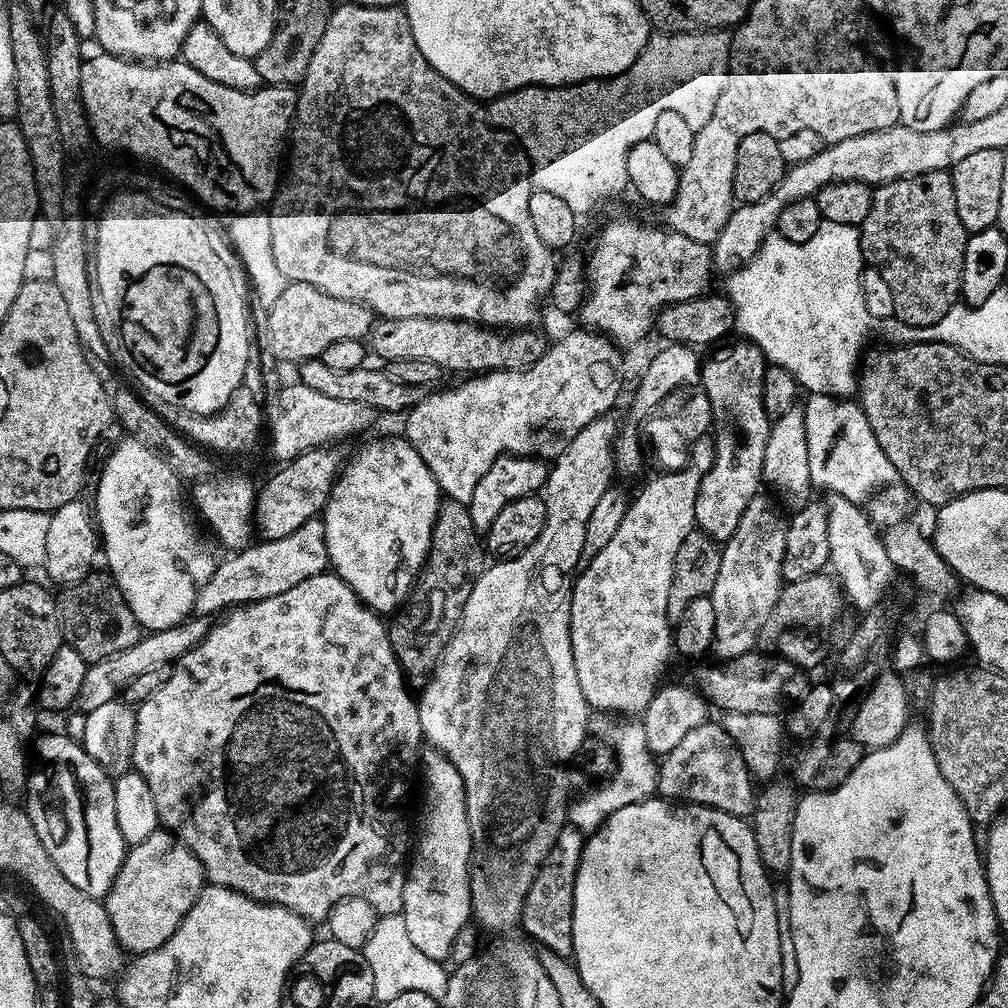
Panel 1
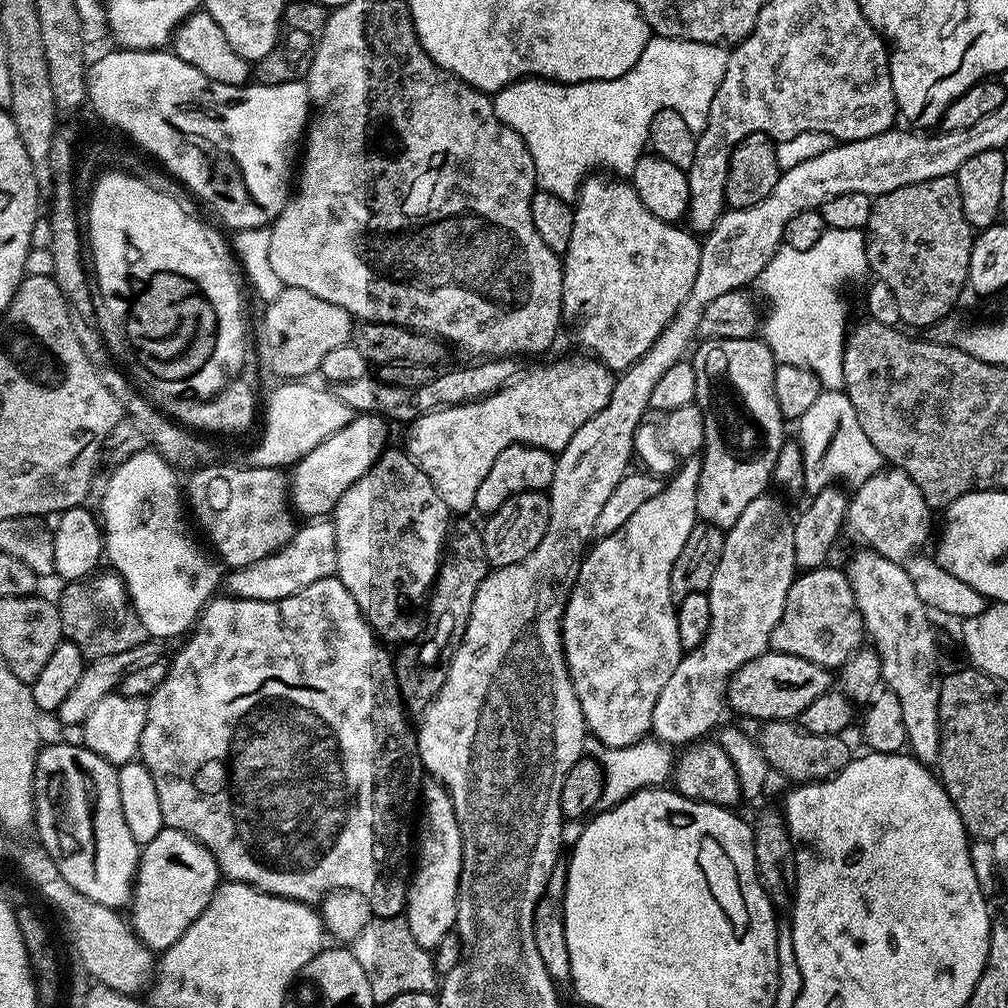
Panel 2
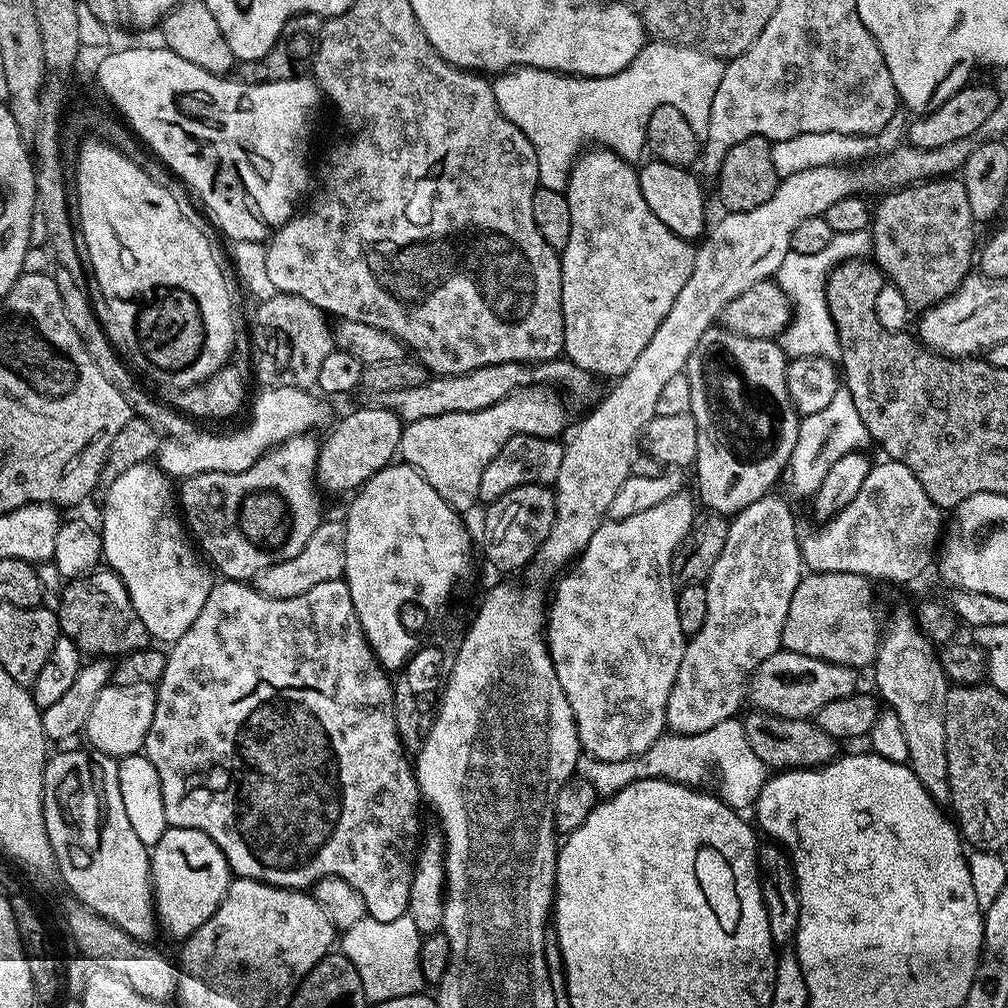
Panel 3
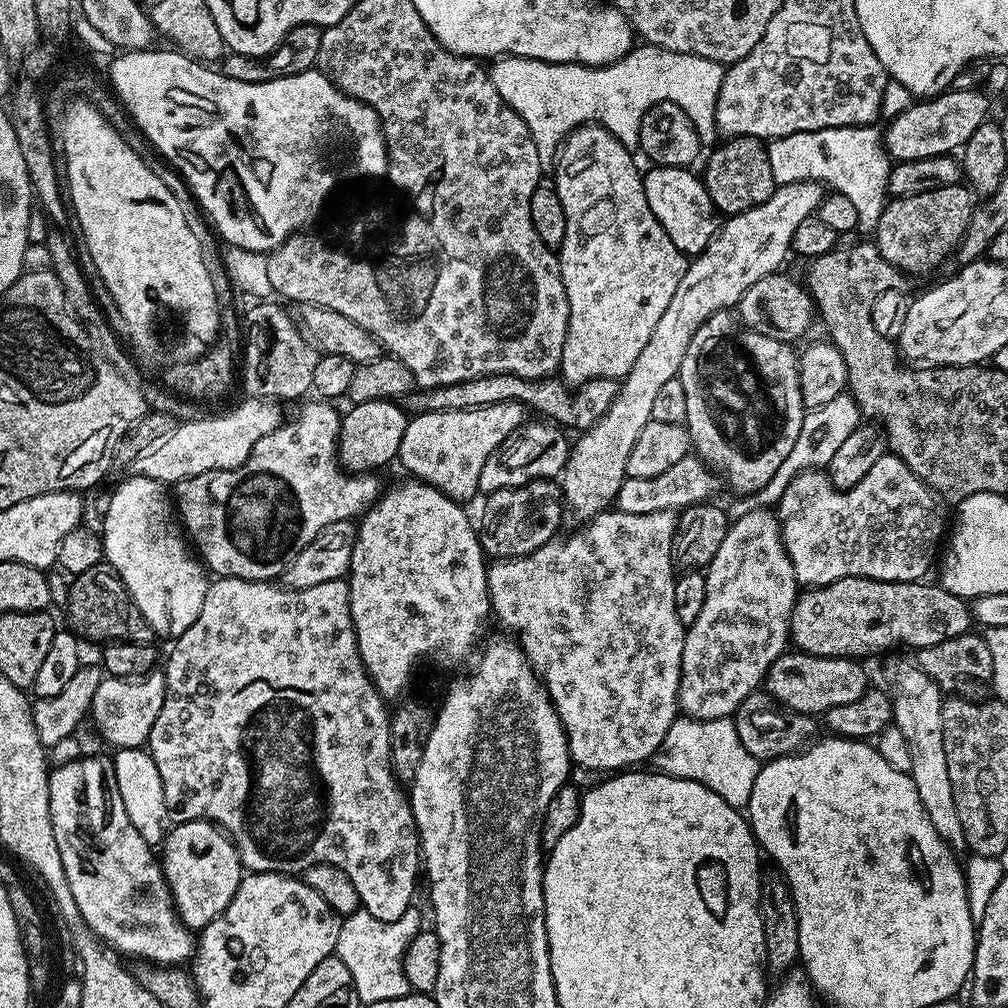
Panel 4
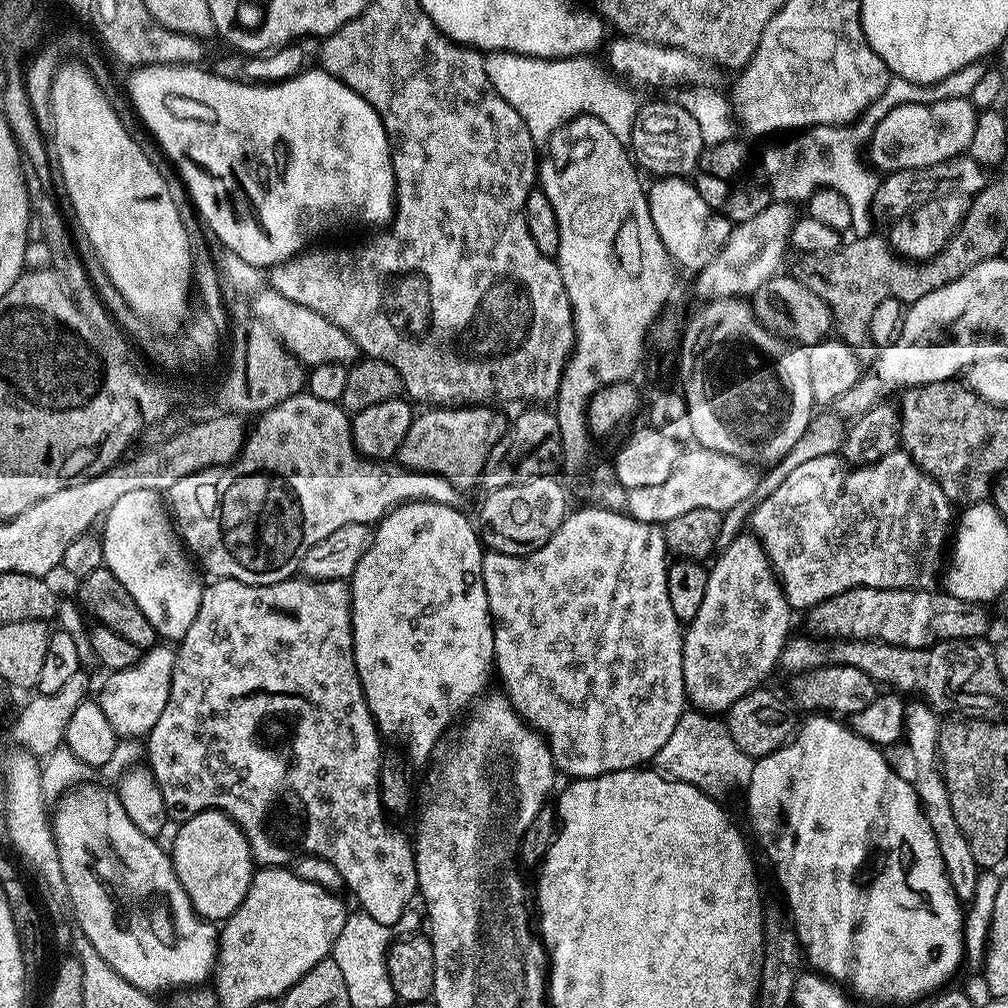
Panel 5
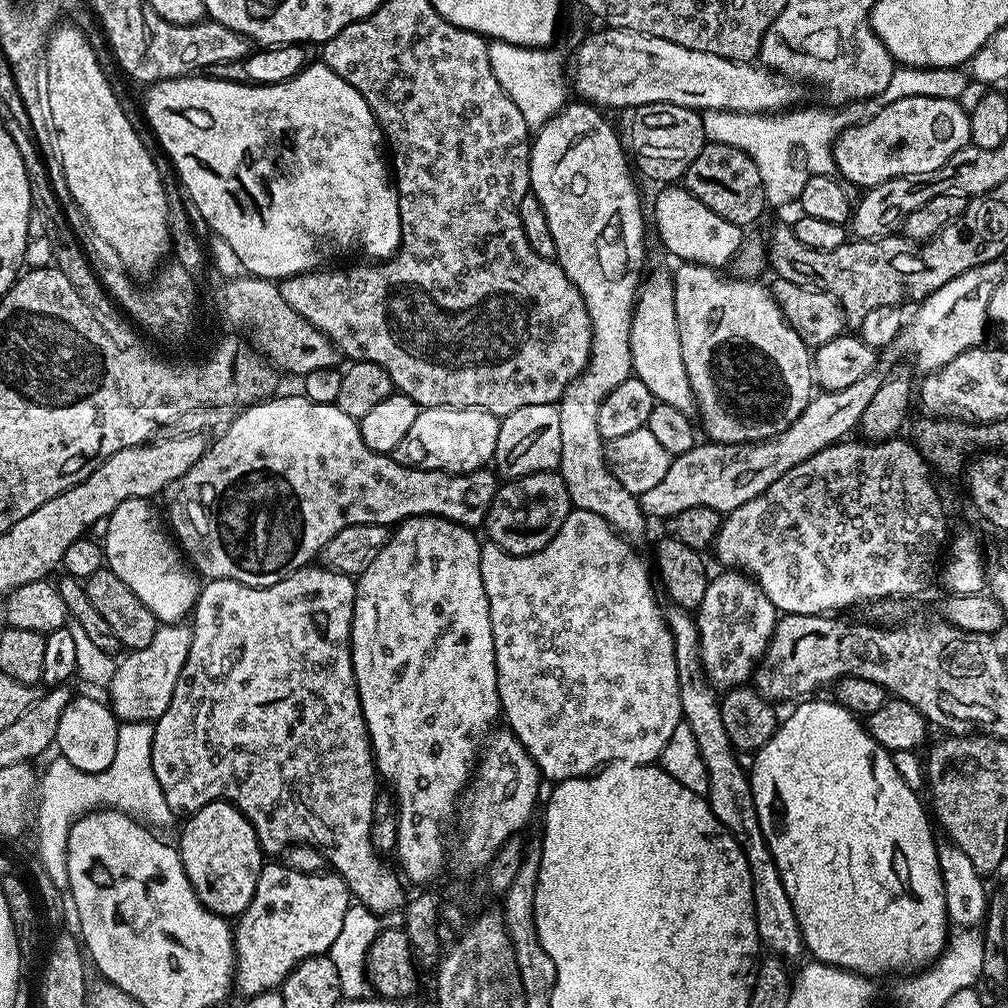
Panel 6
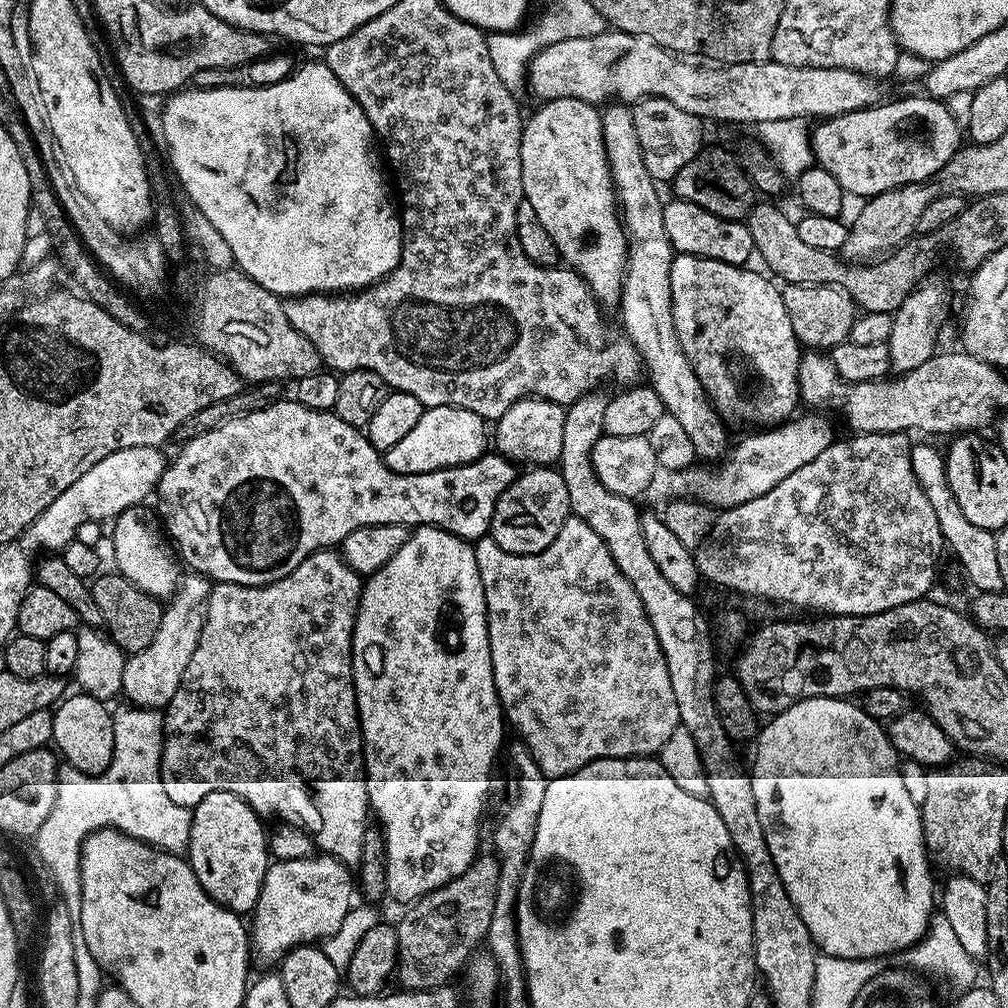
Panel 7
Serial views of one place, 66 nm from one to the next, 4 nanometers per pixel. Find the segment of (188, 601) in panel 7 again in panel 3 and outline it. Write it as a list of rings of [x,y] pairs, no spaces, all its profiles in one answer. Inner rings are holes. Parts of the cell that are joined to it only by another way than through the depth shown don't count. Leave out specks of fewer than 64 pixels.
[[[109,682],[94,698],[94,706],[90,706],[90,718],[86,718],[83,735],[87,743],[95,751],[104,755],[121,758],[139,753],[146,742],[146,734],[150,730],[150,722],[154,722],[154,706],[156,705],[156,689],[151,684],[146,686],[118,686]]]

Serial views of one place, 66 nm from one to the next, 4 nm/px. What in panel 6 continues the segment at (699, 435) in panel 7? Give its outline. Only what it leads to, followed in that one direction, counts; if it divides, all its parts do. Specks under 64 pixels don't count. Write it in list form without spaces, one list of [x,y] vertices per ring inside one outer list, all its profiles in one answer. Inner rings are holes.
[[[656,268],[649,276],[641,279],[636,294],[636,302],[632,306],[632,321],[630,322],[630,354],[632,355],[632,370],[642,382],[646,382],[653,401],[674,406],[674,410],[691,413],[696,408],[696,399],[690,390],[690,380],[686,378],[686,365],[682,363],[682,342],[680,341],[680,323],[674,310],[673,273],[664,268]]]

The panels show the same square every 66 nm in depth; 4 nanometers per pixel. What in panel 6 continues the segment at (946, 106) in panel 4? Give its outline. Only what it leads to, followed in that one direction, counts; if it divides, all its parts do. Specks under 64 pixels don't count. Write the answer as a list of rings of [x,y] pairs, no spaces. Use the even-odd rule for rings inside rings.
[[[904,96],[901,100],[892,100],[888,105],[885,103],[881,106],[878,110],[878,114],[874,114],[869,120],[863,120],[861,124],[854,124],[851,128],[845,128],[844,131],[837,136],[835,144],[832,145],[832,157],[836,163],[836,172],[839,173],[849,185],[857,184],[860,190],[867,190],[878,186],[890,178],[902,178],[910,174],[930,174],[934,170],[938,170],[938,166],[942,166],[946,163],[950,158],[950,154],[958,154],[958,150],[962,150],[969,143],[970,122],[968,121],[968,117],[969,113],[964,111],[964,107],[959,102],[955,99],[947,100],[944,96]]]

